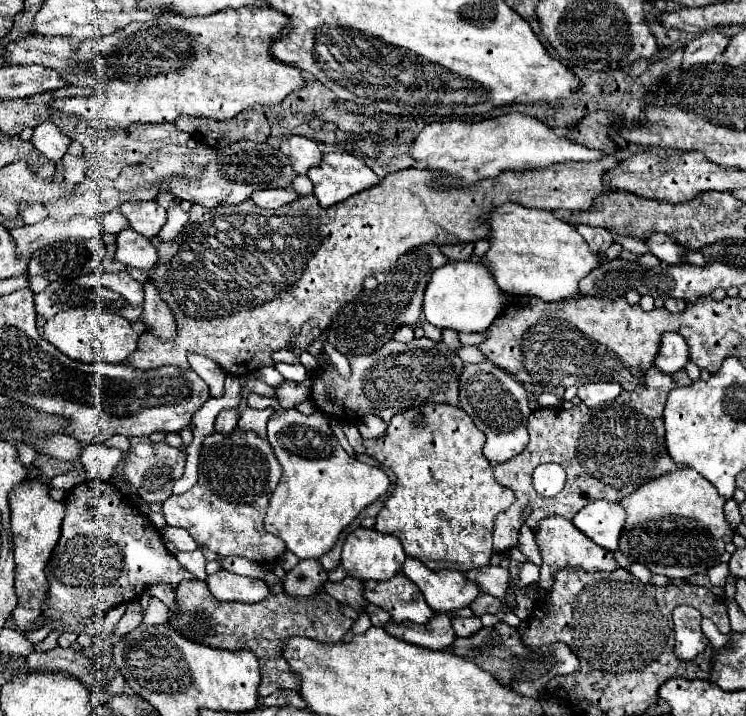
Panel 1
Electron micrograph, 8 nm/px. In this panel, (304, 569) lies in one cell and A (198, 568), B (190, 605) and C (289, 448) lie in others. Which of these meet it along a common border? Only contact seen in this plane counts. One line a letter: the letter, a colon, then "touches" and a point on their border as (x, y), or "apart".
A: apart
B: touches (302, 596)
C: touches (309, 558)

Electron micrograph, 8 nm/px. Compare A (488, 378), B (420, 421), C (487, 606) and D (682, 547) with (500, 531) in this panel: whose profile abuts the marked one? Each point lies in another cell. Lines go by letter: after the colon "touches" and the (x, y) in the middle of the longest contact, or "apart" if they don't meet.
A: touches (526, 444)
B: touches (505, 509)
C: apart
D: touches (649, 481)

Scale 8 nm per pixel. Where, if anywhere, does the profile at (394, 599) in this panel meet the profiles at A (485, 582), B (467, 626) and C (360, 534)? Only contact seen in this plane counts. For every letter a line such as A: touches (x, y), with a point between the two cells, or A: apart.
A: apart
B: apart
C: touches (381, 580)

